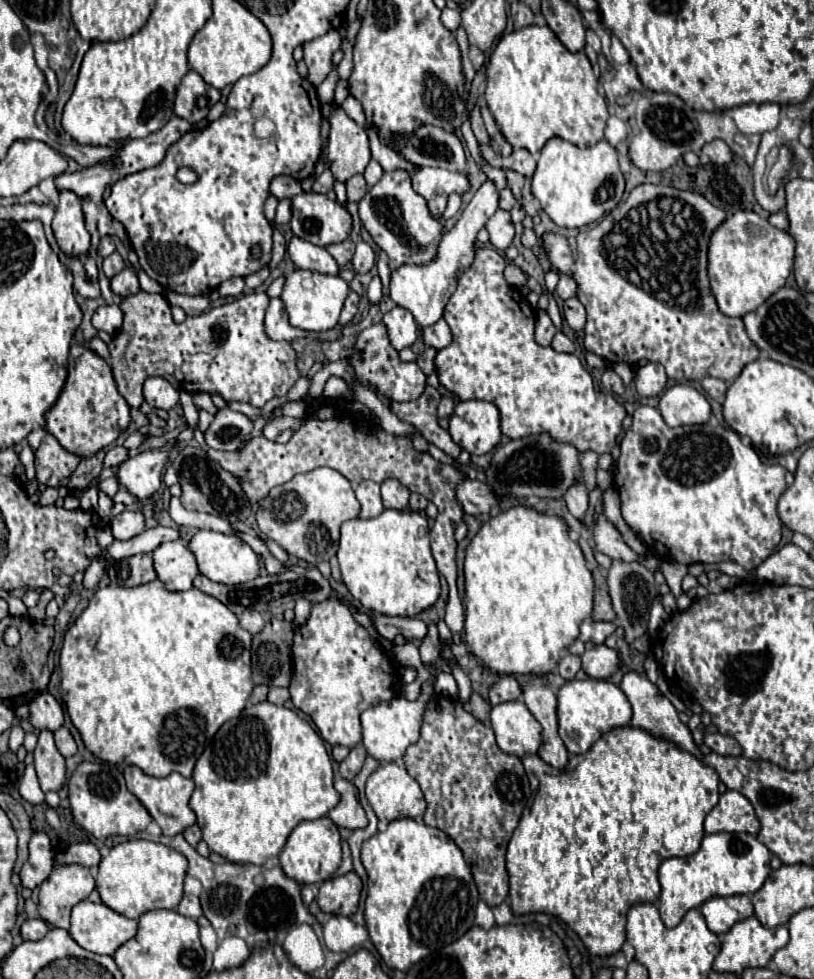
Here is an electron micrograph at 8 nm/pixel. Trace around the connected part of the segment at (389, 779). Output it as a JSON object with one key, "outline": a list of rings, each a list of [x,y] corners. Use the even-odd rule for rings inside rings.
{"outline":[[[391,761],[391,763],[381,763],[367,779],[365,785],[365,795],[369,799],[369,805],[373,807],[375,815],[379,817],[379,823],[387,825],[399,817],[413,817],[421,819],[425,815],[425,797],[419,787],[419,783],[407,773],[403,763]]]}

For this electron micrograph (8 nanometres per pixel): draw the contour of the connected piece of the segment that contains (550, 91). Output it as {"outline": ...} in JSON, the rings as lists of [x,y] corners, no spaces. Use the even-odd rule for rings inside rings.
{"outline":[[[529,25],[521,31],[505,33],[493,49],[489,63],[485,65],[485,77],[487,107],[493,113],[495,123],[499,125],[505,139],[513,145],[513,149],[527,149],[529,153],[539,153],[551,137],[561,137],[577,147],[591,147],[603,139],[609,113],[605,99],[597,91],[599,81],[593,75],[593,67],[583,51],[567,51],[567,47],[557,39],[557,35],[549,27]]]}

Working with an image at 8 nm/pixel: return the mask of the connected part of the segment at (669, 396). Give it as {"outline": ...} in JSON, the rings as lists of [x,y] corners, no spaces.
{"outline":[[[679,383],[669,389],[659,399],[659,411],[667,425],[699,425],[707,423],[711,417],[709,401],[691,385]]]}

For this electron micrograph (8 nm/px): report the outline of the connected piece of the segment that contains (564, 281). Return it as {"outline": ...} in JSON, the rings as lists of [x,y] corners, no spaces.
{"outline":[[[559,275],[559,283],[557,283],[557,295],[561,299],[569,299],[575,295],[575,281],[571,281],[571,277],[563,277]]]}

